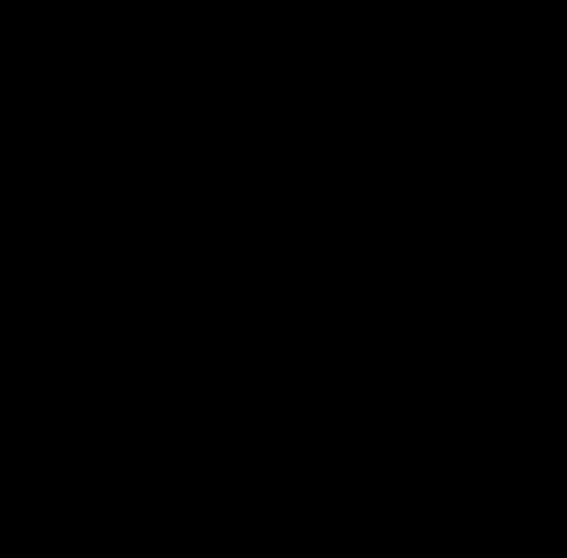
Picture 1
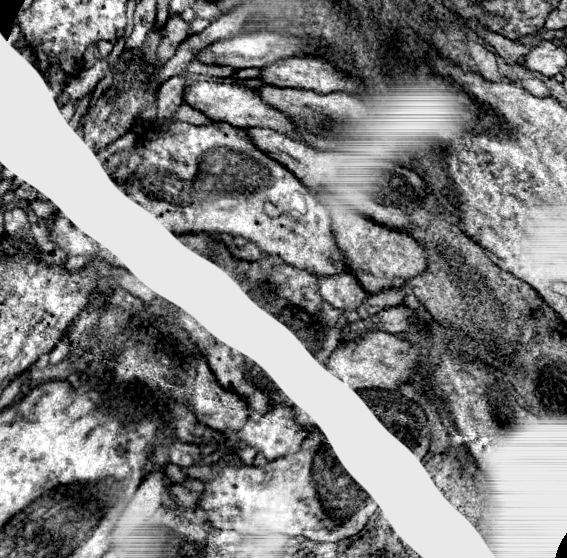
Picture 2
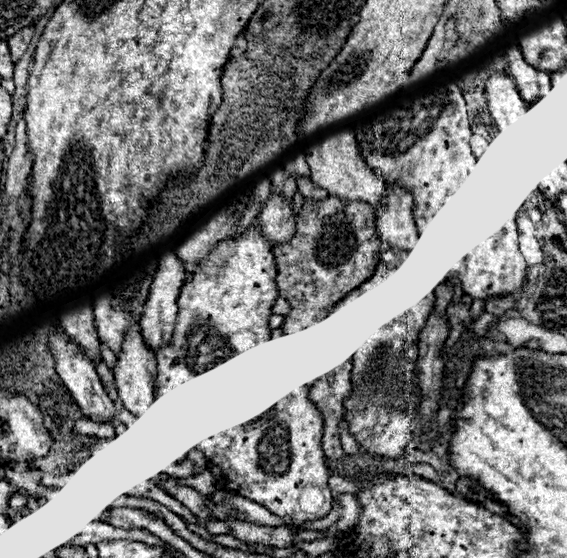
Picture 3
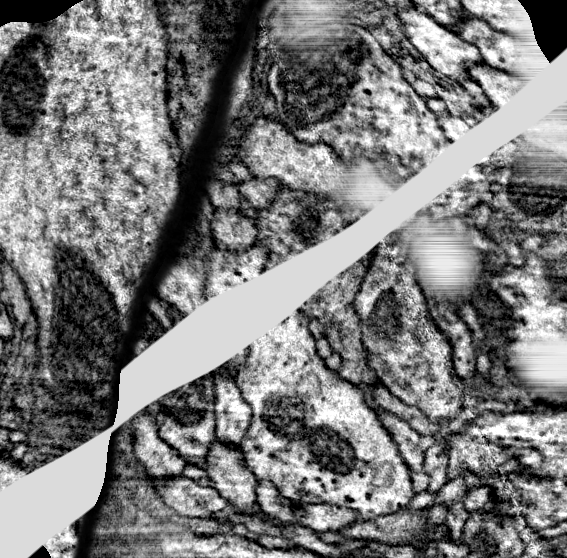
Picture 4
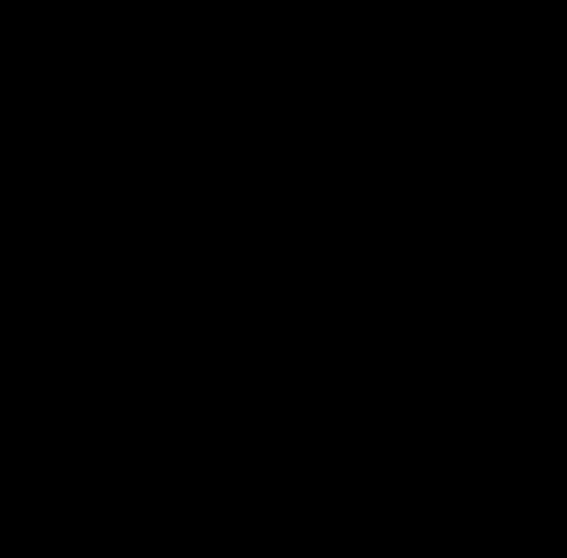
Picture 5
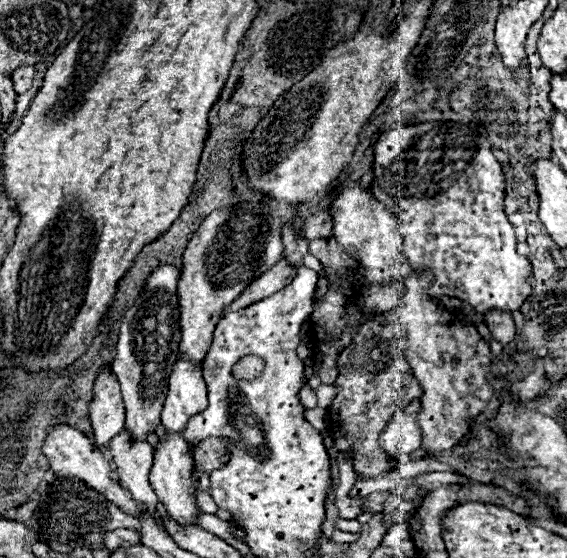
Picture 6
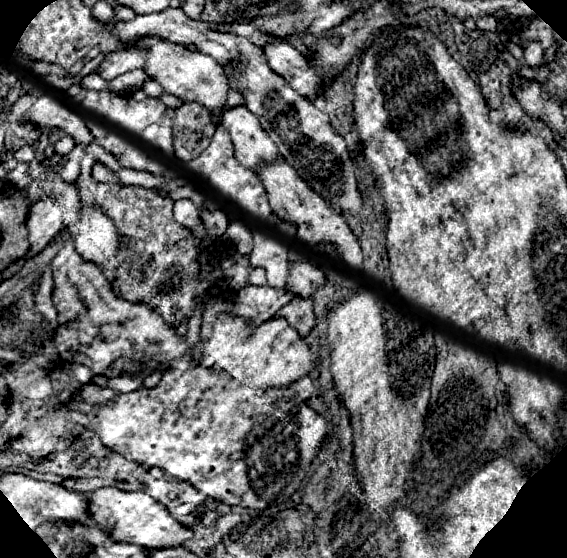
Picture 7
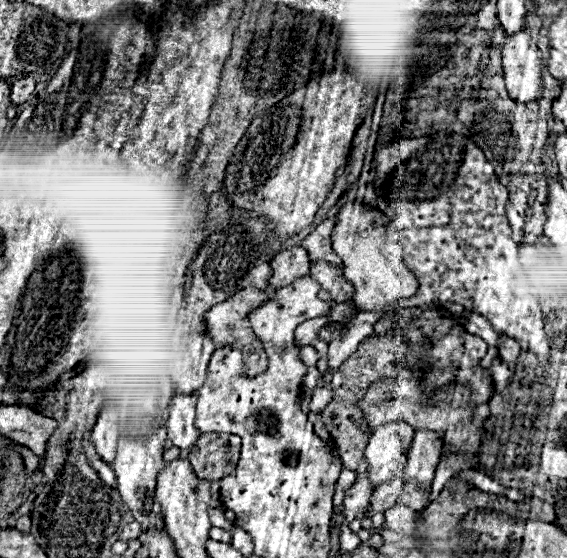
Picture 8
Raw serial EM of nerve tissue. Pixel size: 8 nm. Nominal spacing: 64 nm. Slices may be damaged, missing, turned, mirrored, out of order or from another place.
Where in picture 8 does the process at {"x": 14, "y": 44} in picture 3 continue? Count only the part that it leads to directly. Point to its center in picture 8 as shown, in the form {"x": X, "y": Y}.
{"x": 21, "y": 90}

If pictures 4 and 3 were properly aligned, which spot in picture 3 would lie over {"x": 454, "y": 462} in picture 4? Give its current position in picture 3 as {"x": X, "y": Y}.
{"x": 375, "y": 515}

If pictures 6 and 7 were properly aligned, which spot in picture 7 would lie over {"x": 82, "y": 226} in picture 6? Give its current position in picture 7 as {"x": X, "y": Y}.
{"x": 451, "y": 183}

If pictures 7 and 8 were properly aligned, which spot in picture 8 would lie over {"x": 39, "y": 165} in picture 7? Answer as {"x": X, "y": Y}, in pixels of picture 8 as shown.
{"x": 382, "y": 532}

